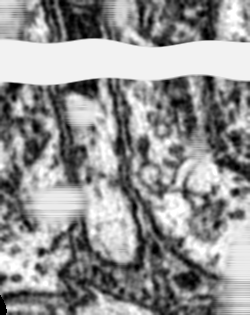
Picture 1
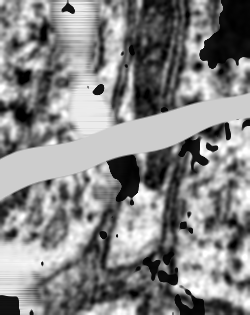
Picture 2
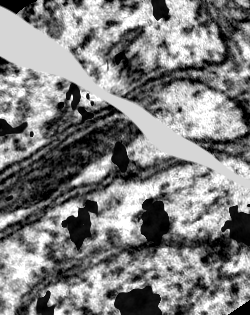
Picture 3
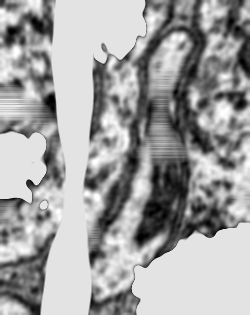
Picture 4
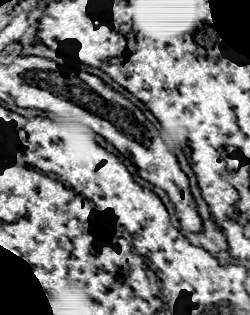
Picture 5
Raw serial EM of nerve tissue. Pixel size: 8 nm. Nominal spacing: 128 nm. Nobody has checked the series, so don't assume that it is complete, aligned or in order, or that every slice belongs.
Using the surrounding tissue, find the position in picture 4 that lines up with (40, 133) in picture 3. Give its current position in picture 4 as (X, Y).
(204, 111)

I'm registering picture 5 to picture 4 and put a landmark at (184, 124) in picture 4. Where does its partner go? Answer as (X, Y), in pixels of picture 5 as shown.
(190, 154)

